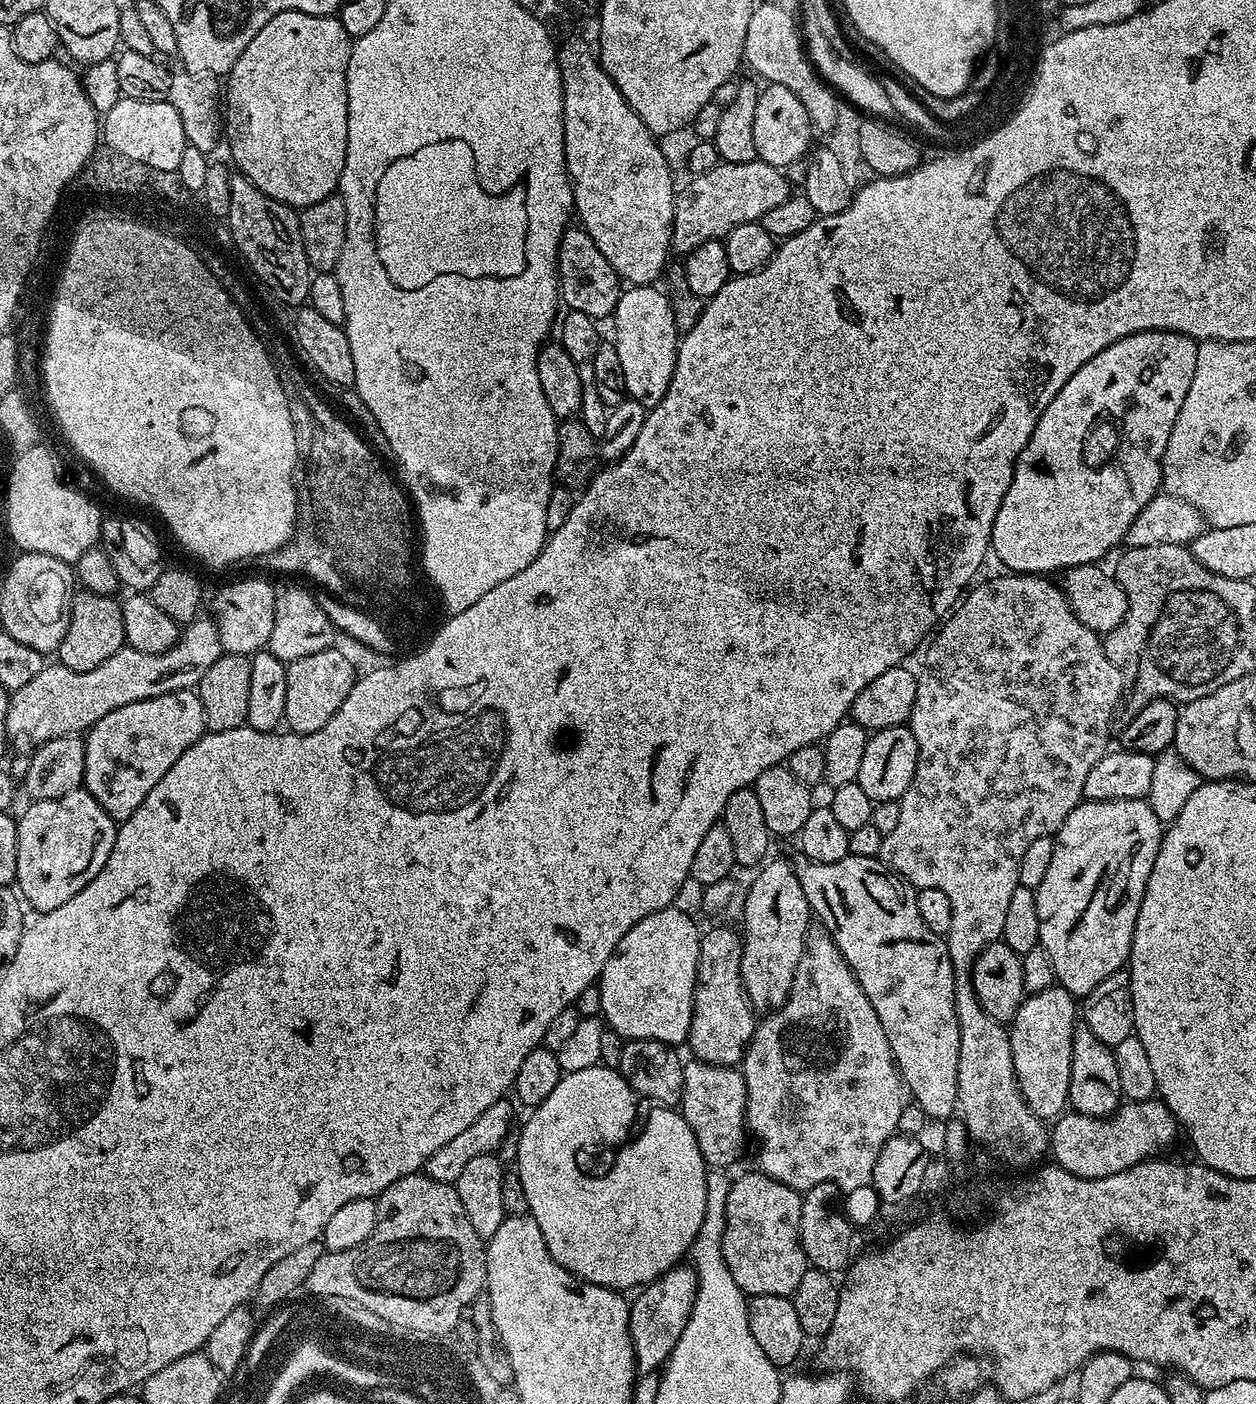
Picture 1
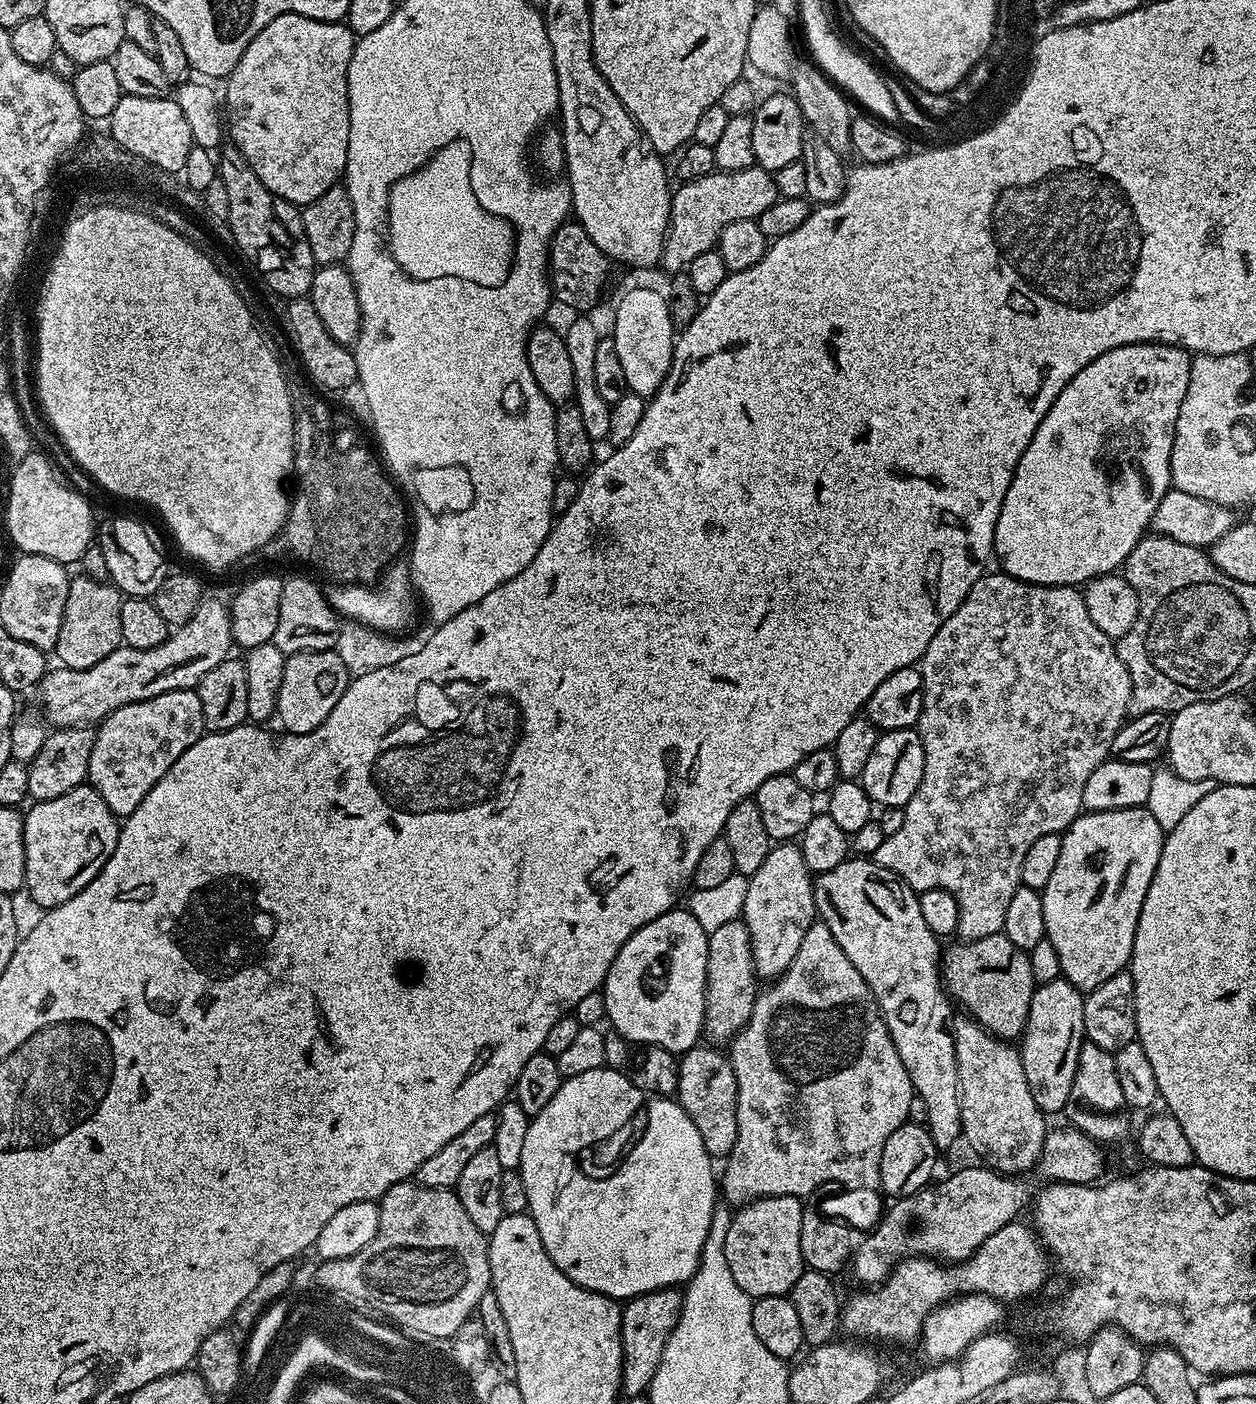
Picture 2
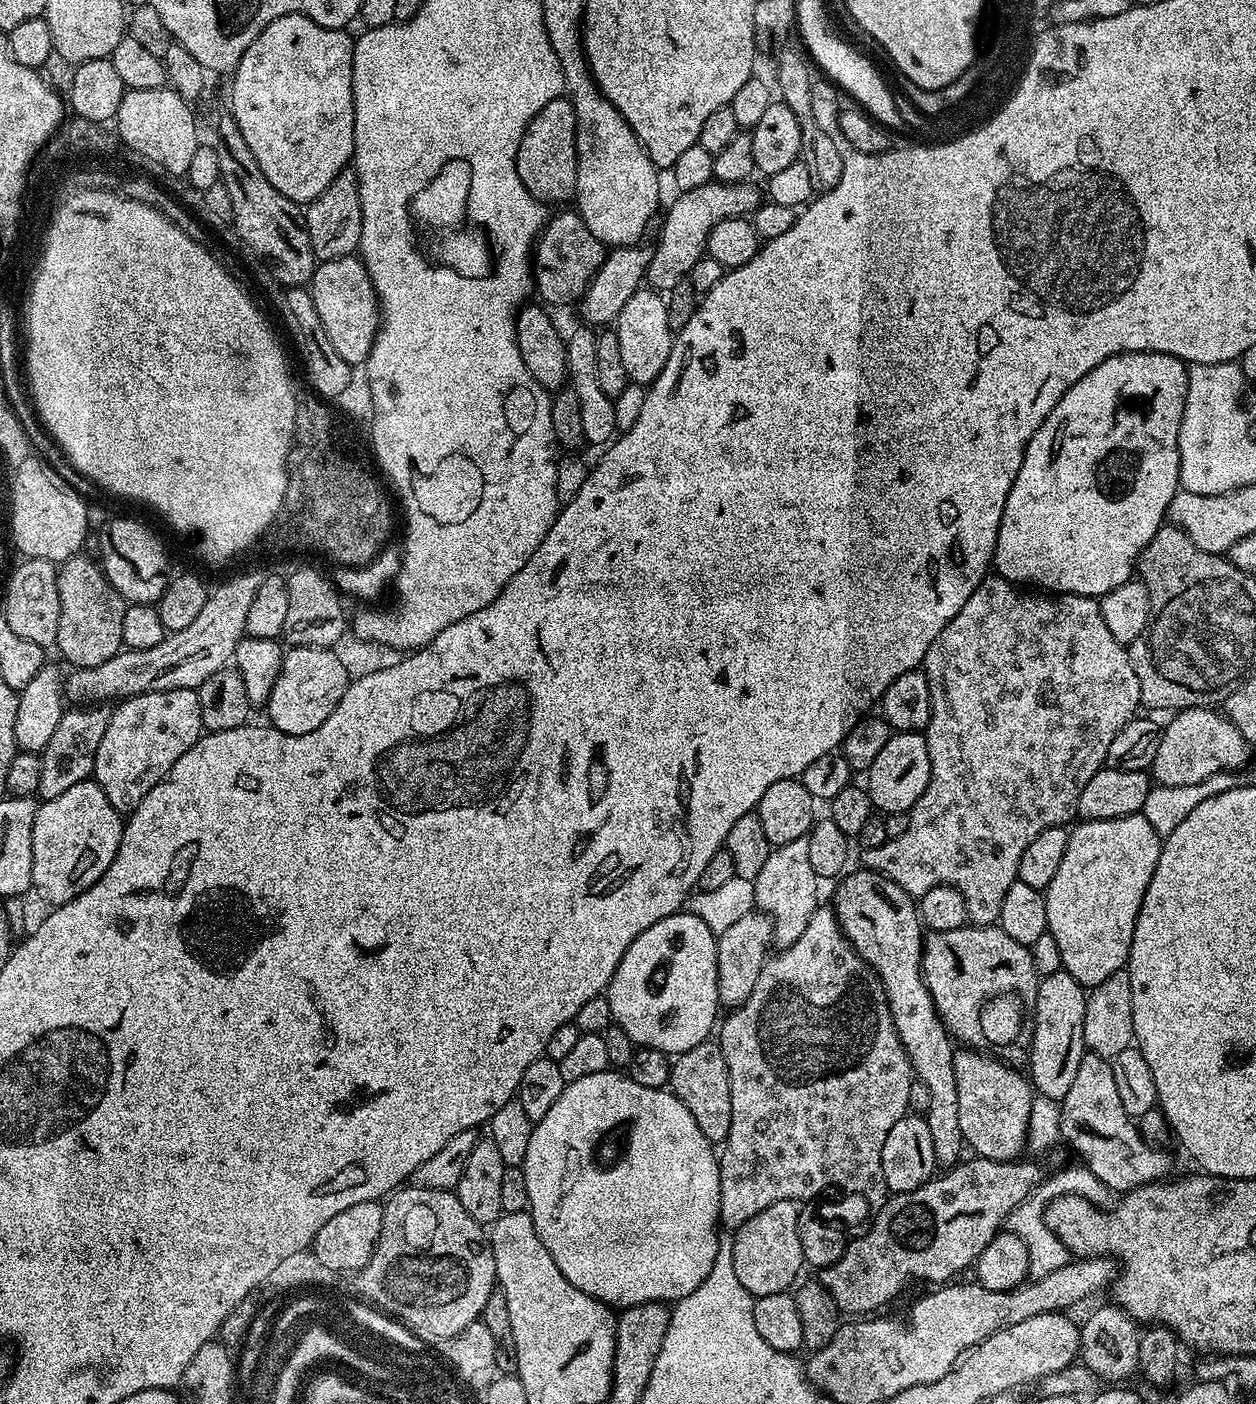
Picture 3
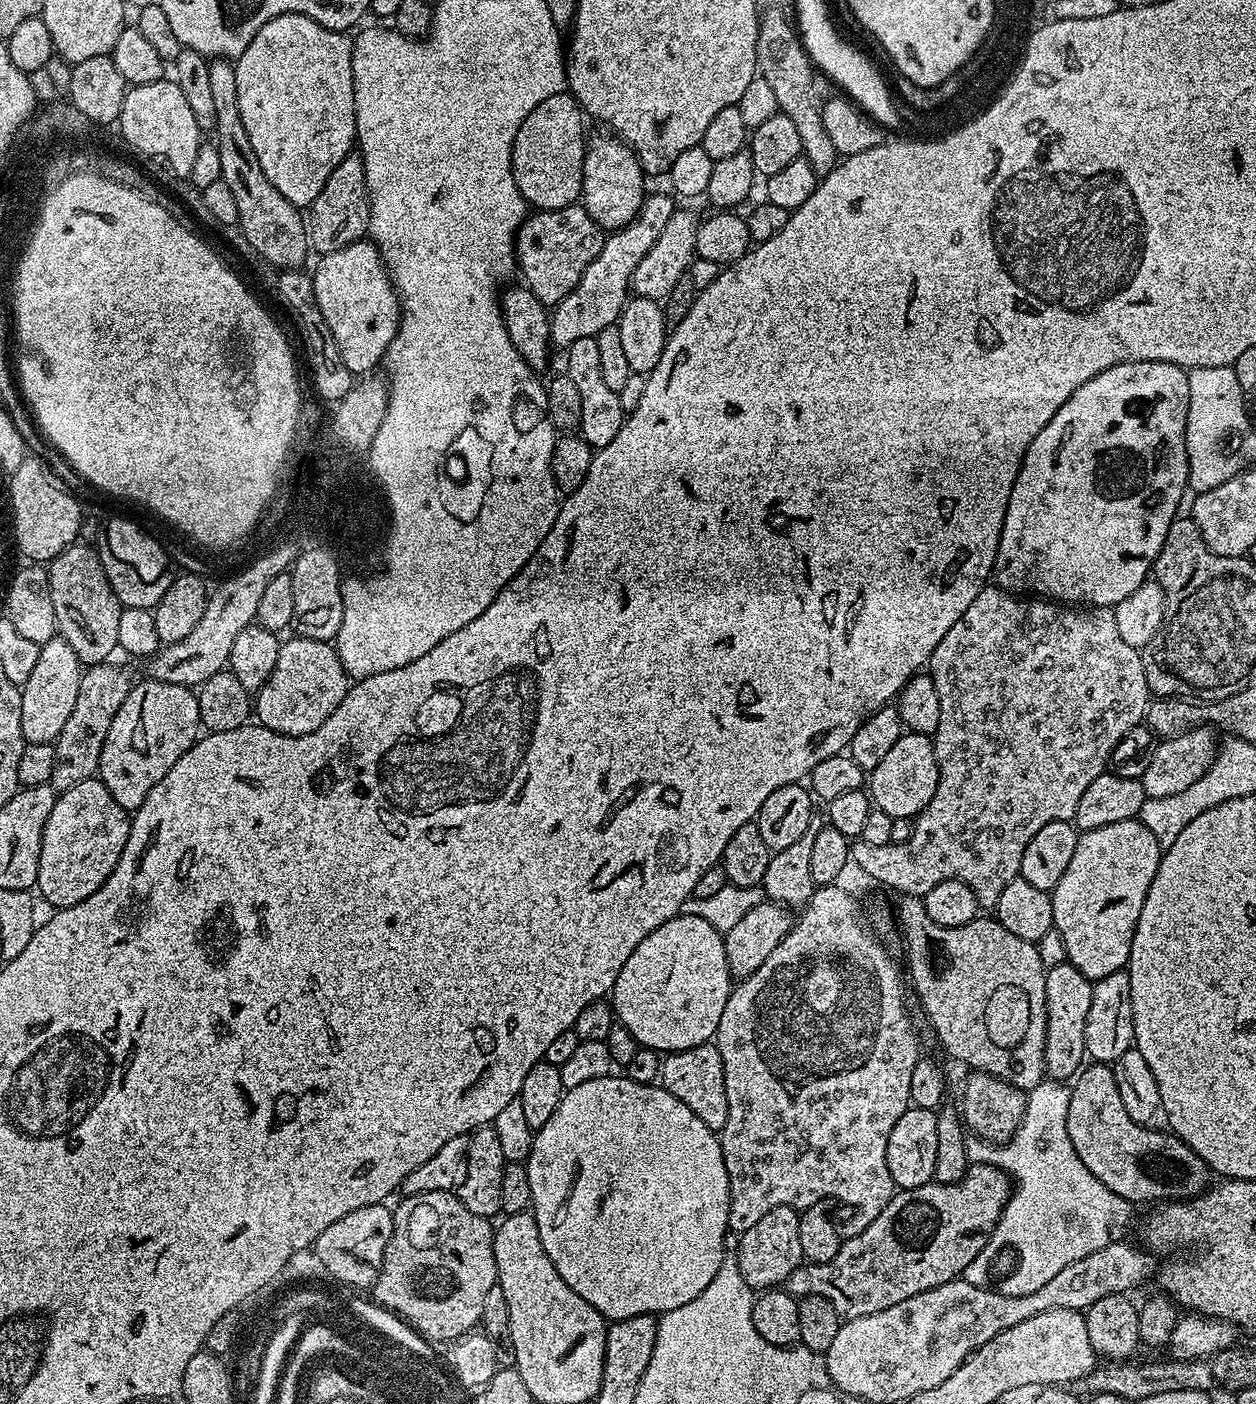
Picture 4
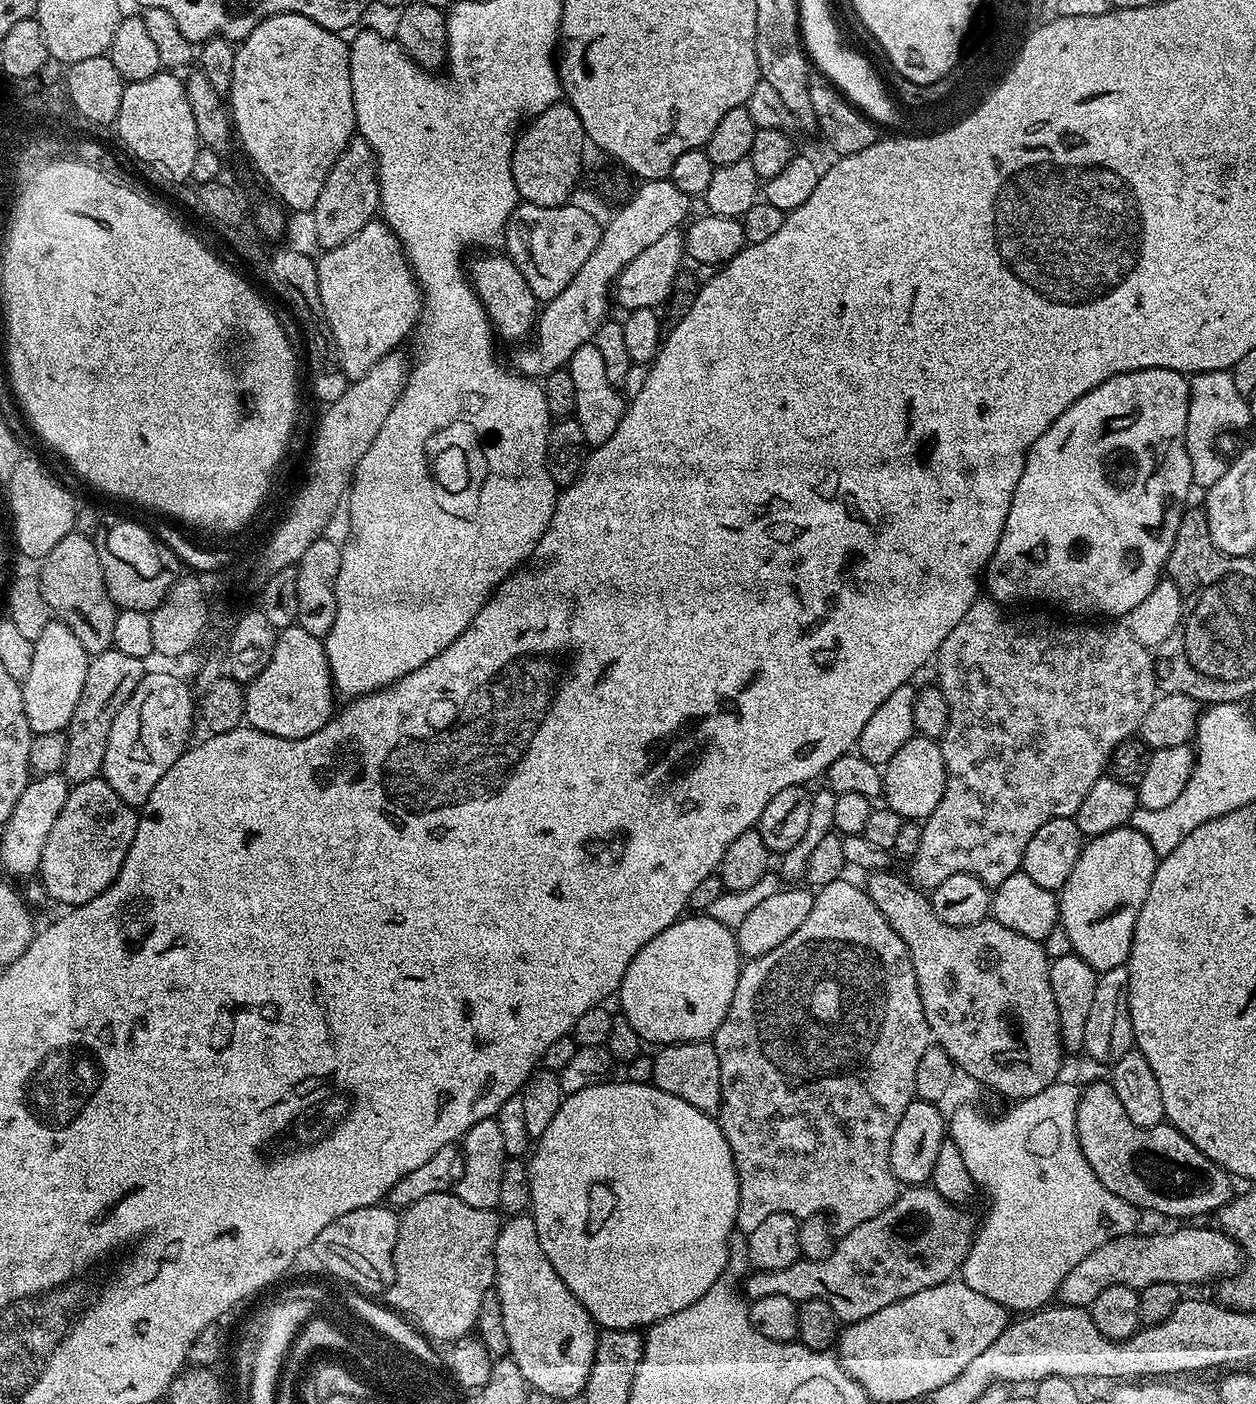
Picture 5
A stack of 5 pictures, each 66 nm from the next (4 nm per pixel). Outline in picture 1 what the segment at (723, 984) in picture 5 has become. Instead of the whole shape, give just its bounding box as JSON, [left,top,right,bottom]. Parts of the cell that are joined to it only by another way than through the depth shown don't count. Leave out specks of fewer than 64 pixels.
[600,907,702,1046]

